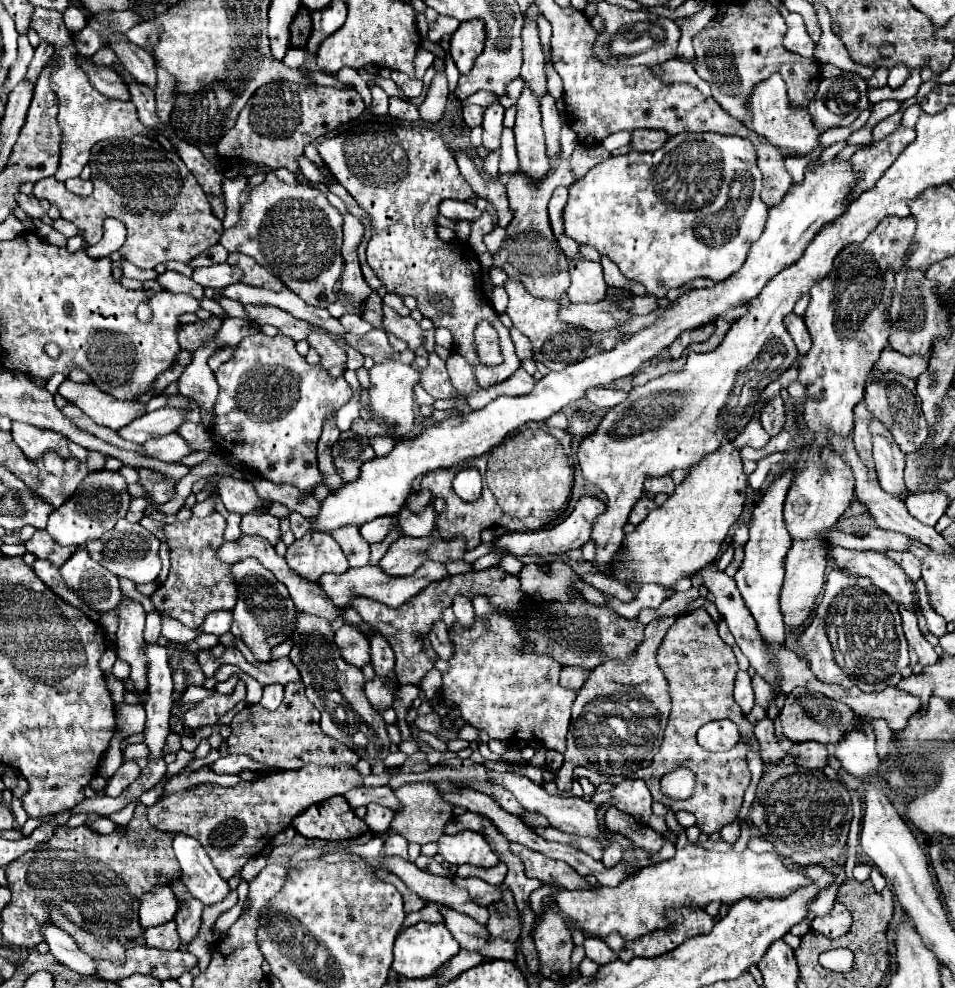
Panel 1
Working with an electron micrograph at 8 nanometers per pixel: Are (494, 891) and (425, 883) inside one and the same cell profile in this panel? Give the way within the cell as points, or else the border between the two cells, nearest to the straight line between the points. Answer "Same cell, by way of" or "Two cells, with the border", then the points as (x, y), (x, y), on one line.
Two cells, with the border (453, 879), (455, 885), (467, 890), (470, 898), (475, 903), (488, 907)

